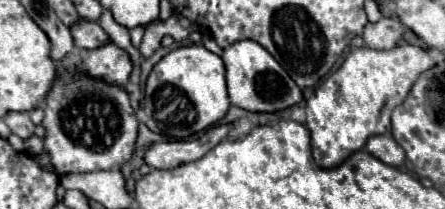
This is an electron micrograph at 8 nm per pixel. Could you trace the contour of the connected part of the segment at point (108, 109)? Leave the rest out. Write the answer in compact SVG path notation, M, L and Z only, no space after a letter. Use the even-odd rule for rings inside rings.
M59 70L45 98L45 118L41 126L45 128L45 138L43 138L45 152L49 154L51 166L59 176L119 168L131 158L137 140L137 118L129 104L129 94L125 92L125 88L87 76L85 72L79 70L75 70L73 74L67 74L67 70Z

